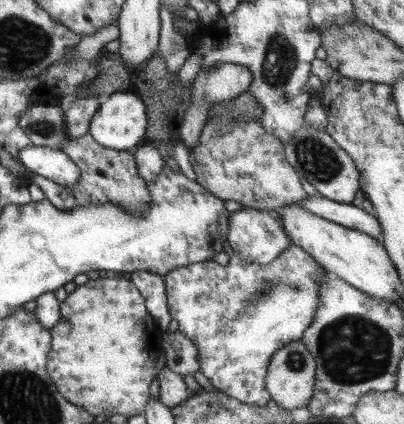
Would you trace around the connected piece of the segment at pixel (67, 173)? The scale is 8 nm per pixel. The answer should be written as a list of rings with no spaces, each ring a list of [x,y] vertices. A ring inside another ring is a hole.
[[[32,144],[18,152],[17,161],[35,174],[69,188],[77,183],[81,176],[81,170],[61,149],[53,150]]]

